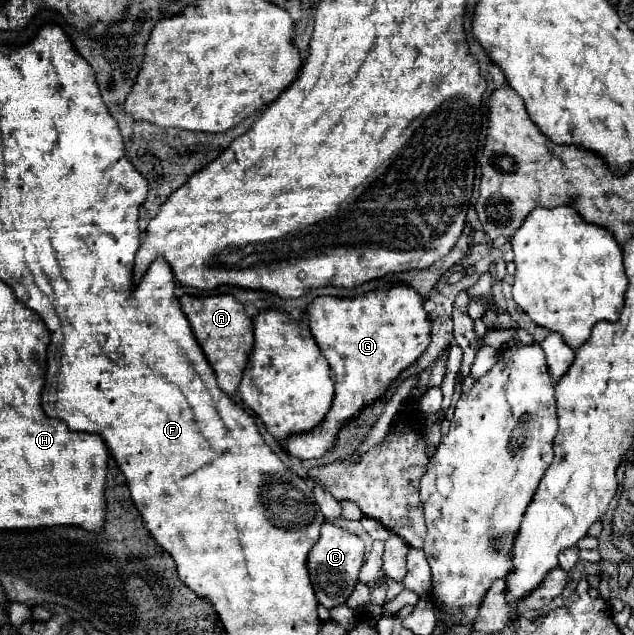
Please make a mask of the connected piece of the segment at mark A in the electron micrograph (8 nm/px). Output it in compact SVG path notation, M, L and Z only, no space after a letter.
M184 295L180 299L180 305L184 307L184 315L190 321L192 333L196 341L200 343L206 359L210 361L216 377L218 377L218 387L232 395L242 379L244 367L248 363L248 357L252 353L252 319L246 315L244 305L236 301L232 295L214 295L214 297L188 297Z

